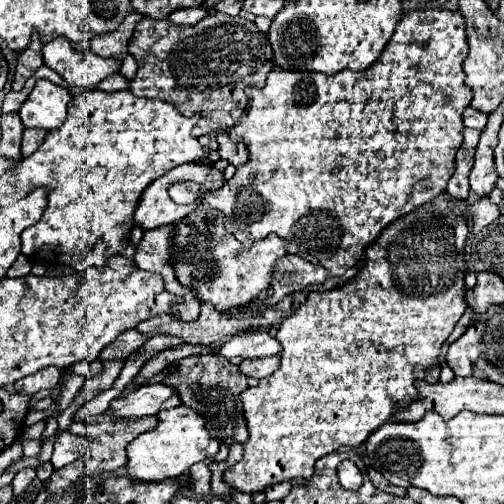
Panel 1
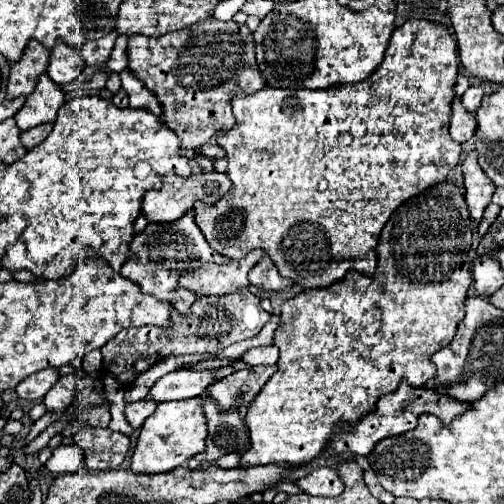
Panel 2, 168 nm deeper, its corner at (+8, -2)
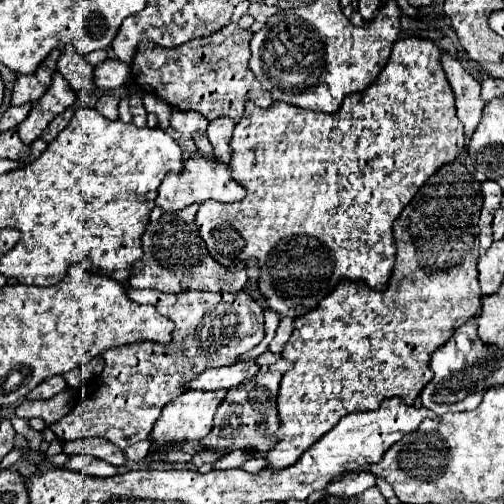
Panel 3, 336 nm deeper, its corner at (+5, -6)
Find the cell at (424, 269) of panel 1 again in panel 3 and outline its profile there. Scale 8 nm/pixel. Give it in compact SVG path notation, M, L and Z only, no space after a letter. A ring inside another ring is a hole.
M461 158L441 166L405 206L393 224L397 240L397 264L385 292L371 290L363 282L341 282L319 306L307 316L295 320L291 340L283 350L283 358L295 366L289 370L279 388L279 444L267 452L269 468L281 470L299 460L299 456L327 434L349 412L377 410L385 398L401 398L413 404L425 382L433 378L429 368L431 354L443 346L453 332L481 310L481 290L477 284L479 258L479 214L483 206L481 182L475 170Z

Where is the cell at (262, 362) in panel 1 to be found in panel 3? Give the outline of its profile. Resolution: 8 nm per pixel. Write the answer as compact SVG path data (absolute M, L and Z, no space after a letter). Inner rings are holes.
M259 372L255 378L249 378L243 382L243 386L231 388L227 392L227 398L223 400L223 406L215 414L215 426L209 436L205 436L199 442L173 442L173 444L155 444L151 442L149 454L157 456L157 460L165 462L191 462L193 456L201 450L211 450L217 454L229 454L233 450L253 450L259 454L267 454L277 442L277 430L279 430L279 412L277 412L277 394L279 394L279 382L283 374L279 372Z

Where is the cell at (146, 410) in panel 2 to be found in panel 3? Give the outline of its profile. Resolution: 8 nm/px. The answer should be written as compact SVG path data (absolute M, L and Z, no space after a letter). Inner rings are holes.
M125 288L133 302L151 304L159 314L173 320L173 340L169 344L141 342L139 346L119 346L107 350L105 370L97 378L91 396L83 398L63 420L51 426L61 440L103 438L125 450L139 440L147 440L163 406L185 392L185 384L195 380L203 370L233 366L239 356L257 346L263 336L263 308L247 292L179 292L165 294L159 290Z

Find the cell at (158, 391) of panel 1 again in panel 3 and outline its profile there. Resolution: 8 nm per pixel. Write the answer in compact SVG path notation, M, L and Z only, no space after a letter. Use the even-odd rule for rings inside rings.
M255 360L249 362L237 362L229 368L215 368L205 370L195 382L191 382L191 390L219 390L219 388L235 388L243 380L255 376L259 372L259 364Z

